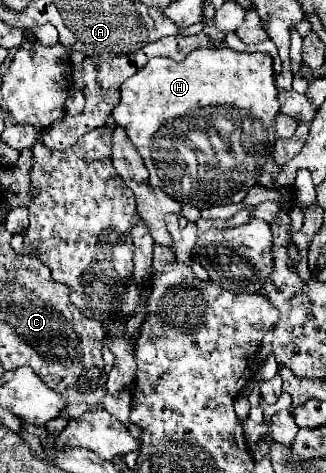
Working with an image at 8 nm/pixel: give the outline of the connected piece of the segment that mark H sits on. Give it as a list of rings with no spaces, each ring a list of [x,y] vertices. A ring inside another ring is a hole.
[[[203,48],[193,50],[185,60],[175,62],[173,58],[157,56],[151,58],[135,76],[121,84],[121,100],[113,110],[113,120],[119,124],[131,144],[141,154],[149,170],[149,186],[161,188],[167,196],[181,204],[197,206],[199,210],[209,206],[227,206],[241,202],[249,188],[257,184],[257,176],[273,152],[275,144],[275,116],[279,114],[277,88],[273,76],[273,60],[261,52],[237,52],[231,48]],[[203,108],[215,108],[209,116],[211,128],[229,144],[241,144],[249,158],[203,158],[205,152],[213,152],[209,136],[203,130]]]

